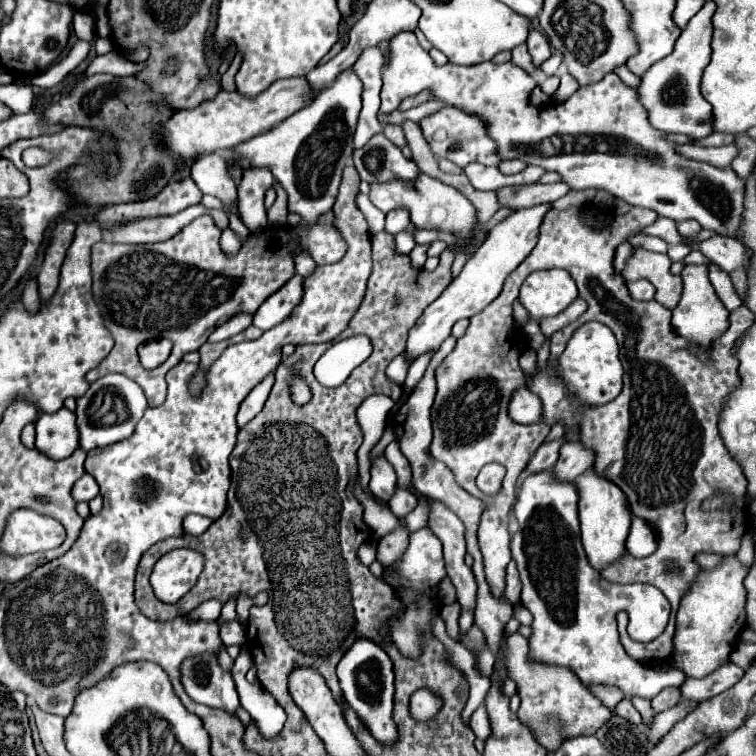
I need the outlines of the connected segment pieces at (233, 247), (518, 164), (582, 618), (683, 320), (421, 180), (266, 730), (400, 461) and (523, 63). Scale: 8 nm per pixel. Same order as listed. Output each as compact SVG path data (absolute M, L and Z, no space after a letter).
M226 228L222 232L222 240L220 240L220 246L226 254L236 254L238 248L240 248L240 240L238 240L238 234L234 234L230 228Z
M512 159L502 161L499 164L498 168L503 174L511 175L521 172L522 170L524 170L524 168L526 168L526 166L527 164L525 162L522 162L518 159Z
M546 472L530 474L520 484L520 494L514 504L514 514L518 518L520 530L512 538L512 558L518 564L522 580L522 604L532 612L532 636L530 636L530 658L536 662L548 662L570 668L582 684L610 684L622 688L625 697L640 696L652 700L666 686L682 686L682 670L656 672L644 668L636 660L626 656L626 650L620 644L616 630L616 614L620 610L628 612L630 624L628 632L634 640L654 640L668 624L670 602L666 596L646 584L612 584L604 580L586 560L582 542L580 542L580 522L578 522L578 488L574 482L556 480L556 476Z
M686 264L680 276L684 280L684 290L682 290L680 302L672 314L672 326L680 336L692 340L694 344L708 346L728 328L728 310L724 308L724 304L720 302L720 298L714 292L714 286L708 278L708 266L705 264Z
M424 172L418 174L414 182L408 180L392 180L392 182L376 182L370 188L370 202L388 214L388 208L406 208L410 212L412 224L420 228L438 228L438 230L448 230L460 236L462 242L470 242L474 236L474 224L476 224L476 210L470 204L466 196L462 196L456 188L442 184L438 178L432 178Z
M242 650L232 666L232 676L240 696L240 706L250 712L252 720L256 722L264 738L274 738L286 722L286 712L282 706L278 706L274 696L270 696L270 692L262 688L260 682L252 684L246 680L246 672L250 664L252 664L250 652Z
M392 441L384 451L386 459L393 465L397 475L397 486L410 492L412 471L407 458L400 451L398 441Z
M520 44L520 46L516 46L516 48L512 50L512 62L514 62L516 66L524 68L530 76L536 74L536 68L534 68L534 64L532 64L532 60L530 60L530 54L528 54L528 50L526 50L524 44Z

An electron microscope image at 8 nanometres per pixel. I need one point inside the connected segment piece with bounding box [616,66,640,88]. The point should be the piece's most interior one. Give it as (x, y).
(626, 76)

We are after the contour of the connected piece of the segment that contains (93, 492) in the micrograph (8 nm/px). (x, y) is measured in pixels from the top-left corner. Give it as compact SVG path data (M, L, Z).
M84 474L72 488L72 496L76 502L88 502L90 498L98 496L98 484L90 474Z

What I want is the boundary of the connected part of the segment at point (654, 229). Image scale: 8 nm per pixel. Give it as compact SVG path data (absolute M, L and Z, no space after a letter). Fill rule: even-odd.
M658 218L654 224L642 228L640 234L646 234L646 236L658 236L658 238L666 240L668 244L672 244L672 242L674 242L674 244L682 242L682 236L680 236L678 230L676 230L676 222L670 220L670 218Z

